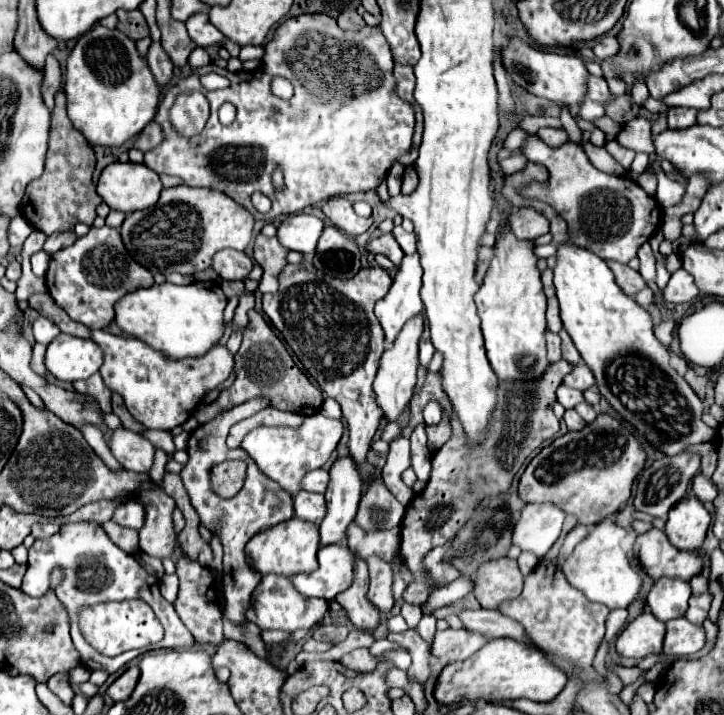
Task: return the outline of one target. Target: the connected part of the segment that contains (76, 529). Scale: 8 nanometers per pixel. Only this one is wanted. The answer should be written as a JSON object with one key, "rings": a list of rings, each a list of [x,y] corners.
{"rings":[[[77,521],[77,523],[63,523],[59,533],[51,535],[49,539],[39,539],[31,545],[29,549],[29,561],[27,561],[27,573],[23,577],[23,585],[21,589],[29,595],[29,597],[43,597],[49,589],[51,589],[51,571],[53,569],[63,569],[63,581],[53,589],[57,593],[57,597],[61,597],[61,603],[67,607],[69,617],[71,617],[71,637],[73,643],[77,647],[77,651],[81,653],[81,665],[95,671],[95,669],[105,669],[109,673],[115,673],[117,669],[121,669],[123,665],[127,665],[131,659],[135,659],[137,655],[145,653],[147,649],[133,649],[127,653],[121,653],[117,657],[105,657],[101,653],[97,653],[81,635],[79,631],[79,611],[87,605],[87,603],[105,603],[105,601],[125,601],[125,599],[143,599],[151,605],[153,613],[157,615],[157,619],[161,621],[163,629],[165,629],[165,637],[161,639],[161,643],[155,645],[155,649],[165,647],[165,649],[187,649],[195,645],[193,635],[187,631],[185,625],[181,625],[181,619],[177,617],[173,605],[169,601],[165,601],[159,593],[159,581],[145,573],[145,569],[141,569],[141,565],[137,563],[137,559],[129,553],[125,553],[123,549],[119,549],[109,535],[105,533],[105,529],[101,527],[101,523],[97,521]]]}

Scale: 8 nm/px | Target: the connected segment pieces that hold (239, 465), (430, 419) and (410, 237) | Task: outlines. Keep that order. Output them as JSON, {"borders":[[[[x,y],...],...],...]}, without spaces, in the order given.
{"borders":[[[[225,461],[217,465],[211,475],[213,491],[225,499],[237,495],[245,483],[245,471],[247,471],[245,461]]],[[[429,401],[425,407],[423,407],[423,419],[427,425],[437,425],[441,421],[441,405],[437,401]]],[[[397,225],[397,227],[393,227],[393,237],[395,237],[395,241],[401,245],[401,249],[405,251],[405,255],[409,255],[409,253],[415,253],[417,249],[415,249],[415,233],[407,233],[401,225]]]]}

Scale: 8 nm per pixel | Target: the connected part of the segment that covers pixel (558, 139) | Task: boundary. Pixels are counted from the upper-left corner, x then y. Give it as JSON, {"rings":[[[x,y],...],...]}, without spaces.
{"rings":[[[541,127],[537,131],[537,137],[541,141],[545,141],[549,147],[561,147],[561,145],[565,145],[565,141],[569,141],[567,133],[563,129],[555,129],[555,127]]]}

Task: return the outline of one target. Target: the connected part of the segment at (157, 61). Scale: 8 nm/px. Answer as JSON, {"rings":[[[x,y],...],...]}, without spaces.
{"rings":[[[153,43],[149,47],[149,55],[147,55],[147,63],[149,69],[153,73],[153,77],[157,77],[157,85],[161,85],[161,89],[165,89],[173,77],[173,63],[167,57],[167,53],[163,51],[161,43]]]}

